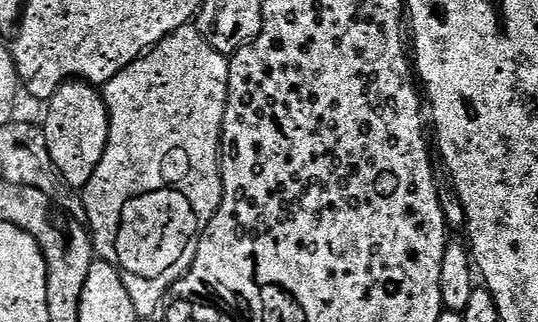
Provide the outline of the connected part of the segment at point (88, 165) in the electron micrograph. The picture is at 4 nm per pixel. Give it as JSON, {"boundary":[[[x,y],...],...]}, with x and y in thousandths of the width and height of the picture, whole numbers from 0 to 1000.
{"boundary":[[[125,255],[93,311],[89,373],[84,385],[89,460],[97,503],[112,522],[136,584],[158,587],[197,463],[204,413],[204,345],[177,264],[158,255]]]}

